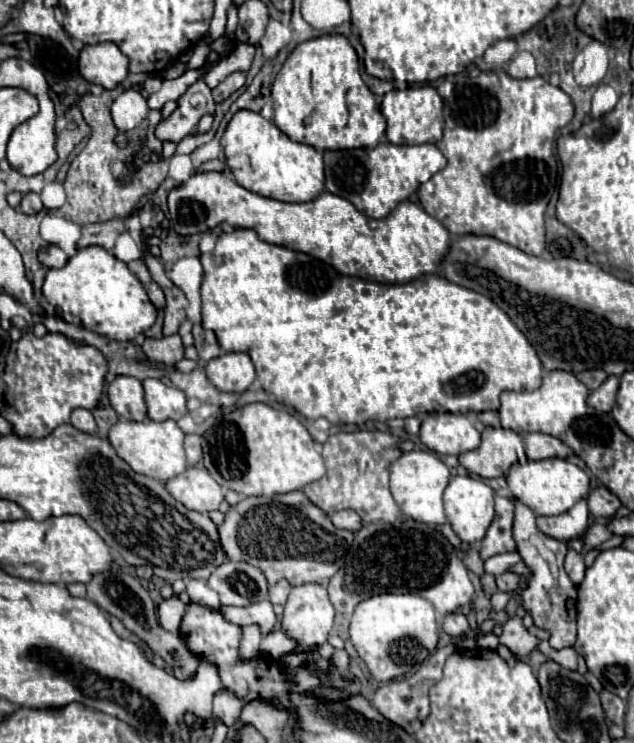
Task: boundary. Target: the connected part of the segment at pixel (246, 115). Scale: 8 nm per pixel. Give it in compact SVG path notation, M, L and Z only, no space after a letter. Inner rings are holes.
M243 109L233 115L221 137L221 147L235 181L253 193L287 203L305 203L323 193L323 155L311 145L291 141L275 123L255 111Z

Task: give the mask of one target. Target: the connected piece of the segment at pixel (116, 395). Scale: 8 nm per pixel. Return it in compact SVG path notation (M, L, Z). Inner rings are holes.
M125 375L115 377L107 387L107 397L119 417L135 419L135 421L147 419L143 385L139 379L125 377Z

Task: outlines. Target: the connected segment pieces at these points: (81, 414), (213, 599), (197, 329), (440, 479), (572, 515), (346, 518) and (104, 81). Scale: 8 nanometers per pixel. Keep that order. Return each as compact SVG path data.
M81 407L73 409L73 413L71 413L71 425L81 429L81 431L87 431L87 433L93 433L95 427L97 427L95 419L93 419L93 413L89 409L81 409Z
M185 579L185 585L187 585L187 595L189 595L191 603L197 603L197 605L207 607L211 611L219 611L219 607L221 607L219 595L215 595L215 591L211 591L205 581Z
M199 323L193 327L193 337L195 337L195 349L199 351L199 359L201 361L209 361L219 357L223 351L217 343L217 337L213 331L203 329Z
M407 451L403 453L389 469L389 485L391 495L405 517L423 521L423 523L445 523L443 511L443 491L451 479L449 469L441 463L441 459L431 451Z
M587 499L577 501L569 511L555 517L537 517L537 527L559 541L571 541L573 537L583 537L589 527L589 507Z
M335 511L331 513L331 521L335 523L335 527L341 527L341 529L349 529L349 531L359 531L361 527L361 519L355 511Z
M109 41L85 45L79 55L79 71L89 83L115 89L129 73L129 59Z

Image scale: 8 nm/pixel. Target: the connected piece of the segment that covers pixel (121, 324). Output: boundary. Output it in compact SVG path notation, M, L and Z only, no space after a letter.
M103 247L79 249L65 267L49 269L43 283L43 297L63 317L71 315L83 327L107 335L113 341L135 339L157 319L157 309L149 301L139 279L127 269L123 261Z

